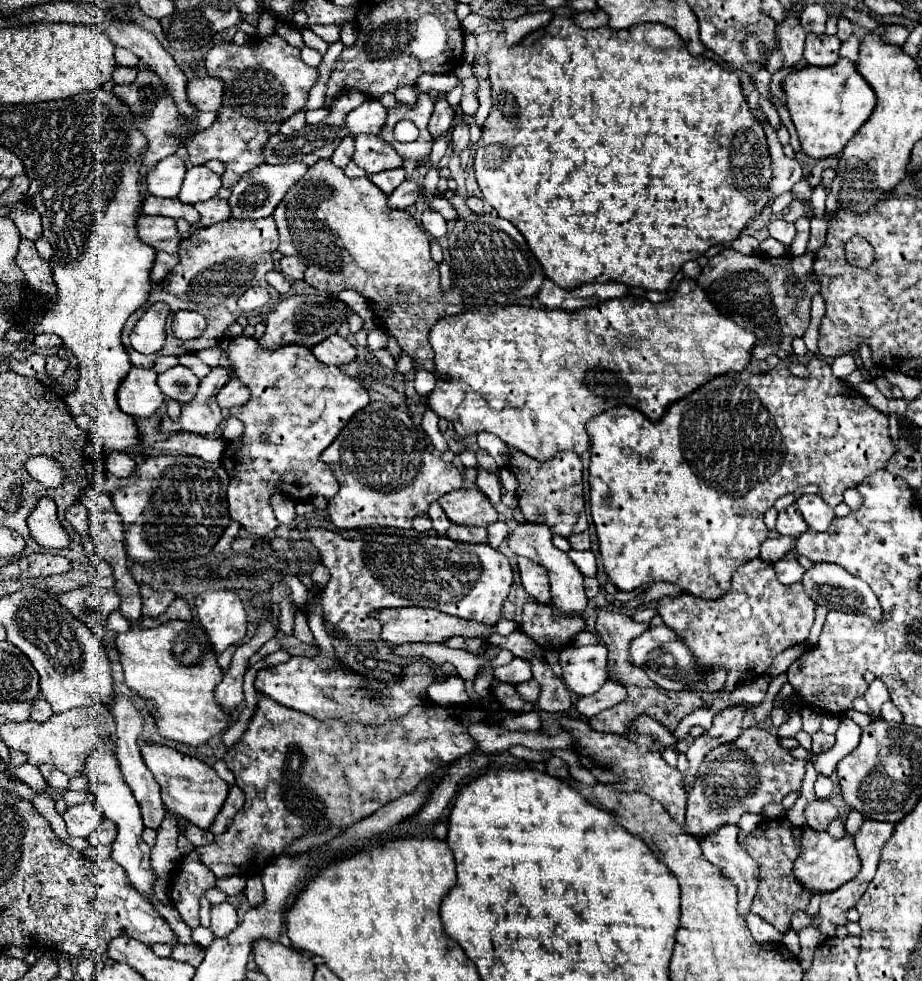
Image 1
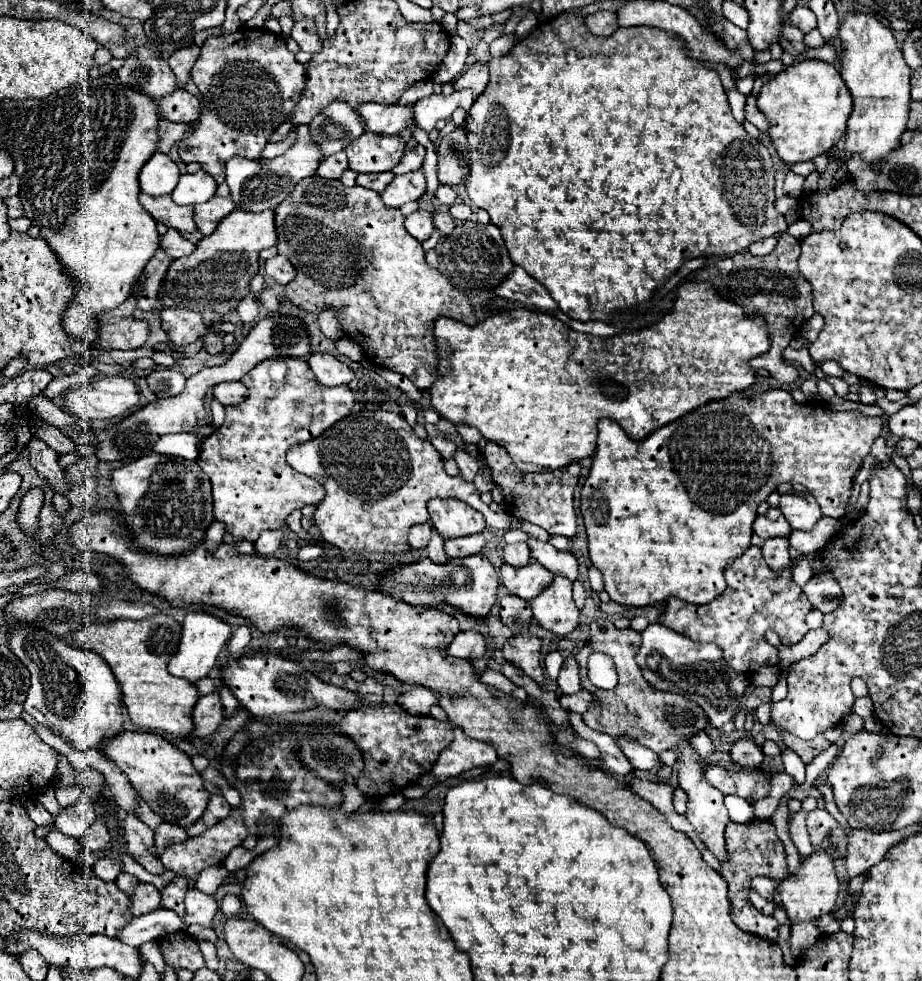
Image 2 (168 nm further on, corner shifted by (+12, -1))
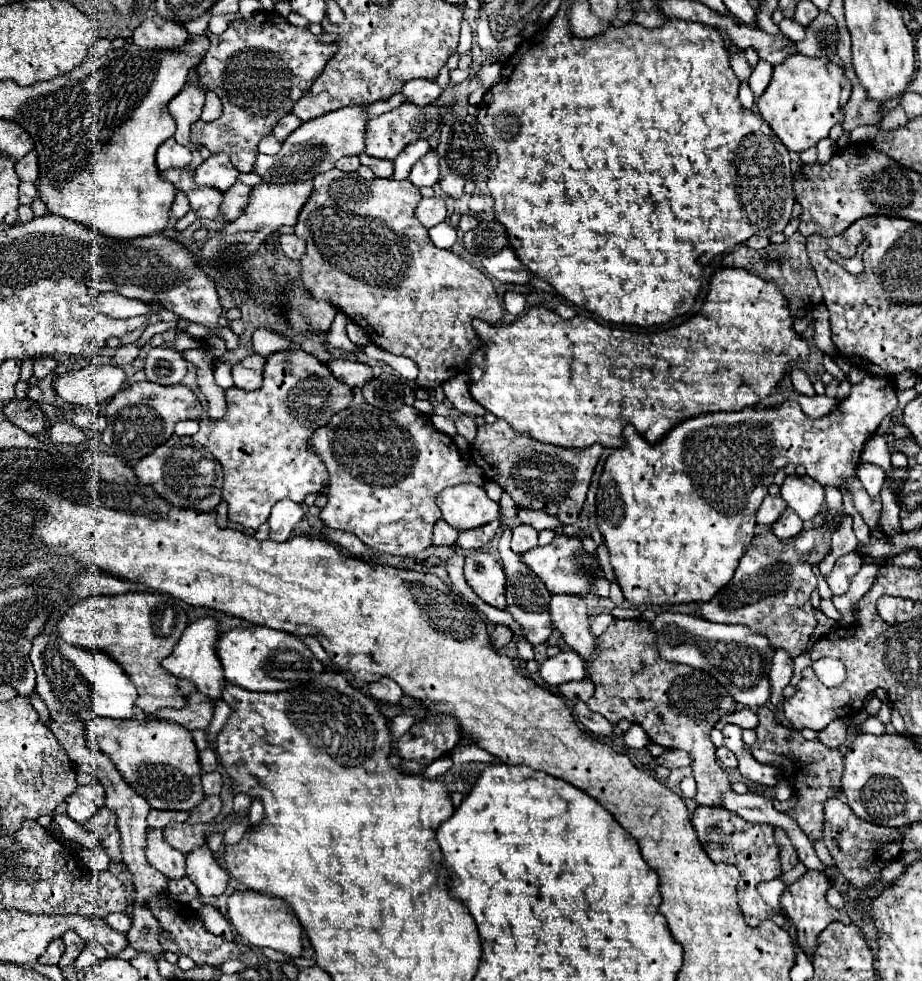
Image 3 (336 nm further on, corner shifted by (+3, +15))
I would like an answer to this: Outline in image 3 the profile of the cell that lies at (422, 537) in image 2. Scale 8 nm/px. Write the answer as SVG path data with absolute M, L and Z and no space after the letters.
M438 520L438 524L434 524L434 532L432 532L432 544L444 544L444 546L454 546L456 544L456 528L450 528L450 524L446 524L444 520Z

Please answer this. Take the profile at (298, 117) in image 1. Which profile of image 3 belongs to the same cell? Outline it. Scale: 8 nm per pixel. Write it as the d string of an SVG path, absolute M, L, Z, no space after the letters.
M288 114L288 116L284 116L284 118L276 124L276 128L272 130L272 134L274 134L280 142L284 142L284 140L288 138L288 134L290 134L290 132L294 132L300 124L302 124L302 122L298 120L298 116Z

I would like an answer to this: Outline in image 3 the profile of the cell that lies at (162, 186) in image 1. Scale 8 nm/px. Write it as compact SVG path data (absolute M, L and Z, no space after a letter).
M168 138L156 154L156 166L160 172L170 168L188 168L192 160L192 152L186 146L180 146L174 138Z

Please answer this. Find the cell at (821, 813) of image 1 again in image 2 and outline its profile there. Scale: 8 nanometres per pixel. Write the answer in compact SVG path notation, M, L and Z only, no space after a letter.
M827 810L809 812L807 828L815 850L827 852L833 860L847 856L847 834Z

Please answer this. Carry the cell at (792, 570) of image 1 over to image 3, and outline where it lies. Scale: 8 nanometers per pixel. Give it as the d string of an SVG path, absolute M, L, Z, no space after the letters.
M790 508L772 524L772 532L780 538L780 540L790 540L794 536L798 536L802 532L802 520L798 520L798 516L794 516L794 512L790 512Z

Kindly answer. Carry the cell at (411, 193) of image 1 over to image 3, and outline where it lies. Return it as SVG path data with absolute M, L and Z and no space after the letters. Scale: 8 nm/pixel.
M432 148L428 154L424 154L410 170L408 180L416 186L416 188L424 188L424 186L434 186L438 182L438 162L440 156L438 152Z

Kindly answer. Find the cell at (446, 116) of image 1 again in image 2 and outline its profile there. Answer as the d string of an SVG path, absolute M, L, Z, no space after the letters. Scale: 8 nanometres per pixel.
M415 146L413 150L405 152L405 156L401 158L401 162L391 170L393 174L407 174L407 172L413 172L417 168L423 166L423 160L425 160L425 148L423 146Z

